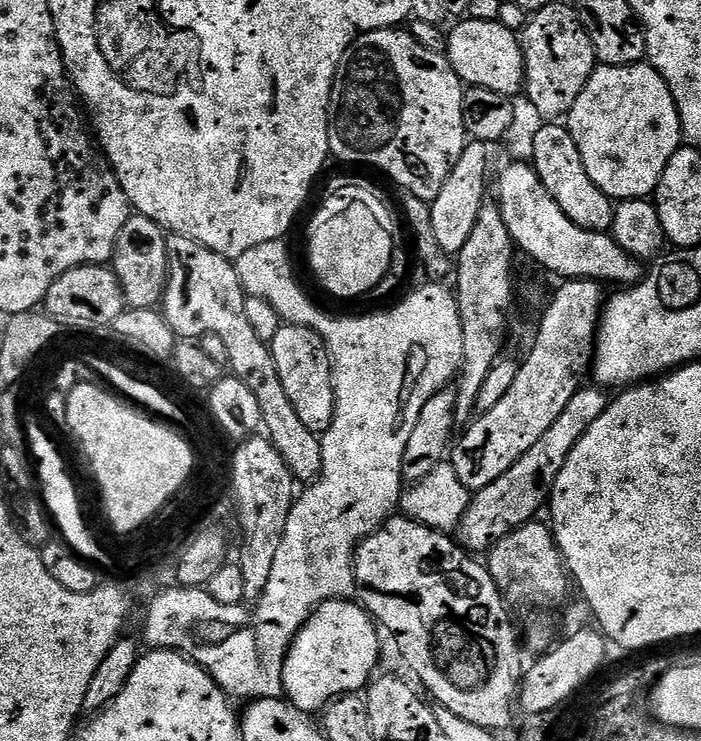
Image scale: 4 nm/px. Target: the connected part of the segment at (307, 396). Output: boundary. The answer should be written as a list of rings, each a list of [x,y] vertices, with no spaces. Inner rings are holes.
[[[285,323],[278,330],[278,334],[274,334],[270,347],[274,366],[278,370],[278,378],[282,378],[282,387],[286,389],[286,395],[294,405],[298,418],[302,418],[304,425],[310,426],[312,432],[322,434],[332,425],[336,409],[336,383],[332,381],[332,359],[328,347],[324,345],[324,339],[312,328],[303,328],[301,324]]]

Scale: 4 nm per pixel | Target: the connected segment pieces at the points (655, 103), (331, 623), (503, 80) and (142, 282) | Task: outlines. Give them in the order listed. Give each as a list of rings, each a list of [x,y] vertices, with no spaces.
[[[647,62],[596,67],[582,94],[578,94],[578,102],[574,102],[569,110],[566,127],[574,138],[574,146],[578,146],[578,154],[582,154],[582,166],[586,166],[586,174],[590,174],[592,181],[616,202],[651,197],[660,184],[670,158],[674,158],[674,154],[682,147],[680,115],[670,94],[670,86],[666,86],[662,74],[658,74],[658,70],[654,70]]]
[[[347,599],[319,604],[292,639],[284,659],[283,695],[288,703],[303,712],[316,714],[337,696],[367,689],[380,660],[379,635],[376,621],[359,603]]]
[[[464,18],[457,24],[460,25],[452,33],[447,33],[446,55],[461,81],[473,88],[489,88],[503,96],[515,97],[524,87],[524,50],[521,37],[517,33],[515,36],[500,20]]]
[[[129,215],[122,234],[118,234],[116,249],[112,251],[110,267],[124,291],[124,302],[130,308],[156,308],[163,301],[168,281],[168,236],[150,218]]]

